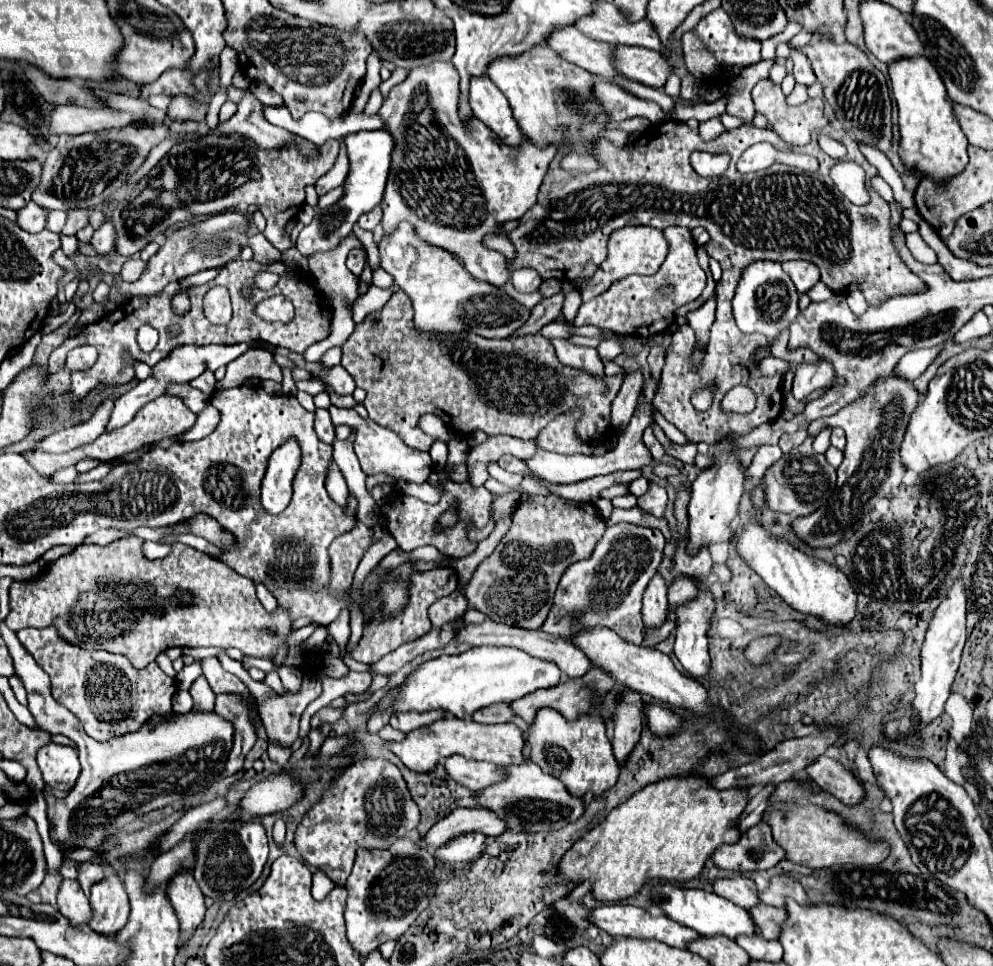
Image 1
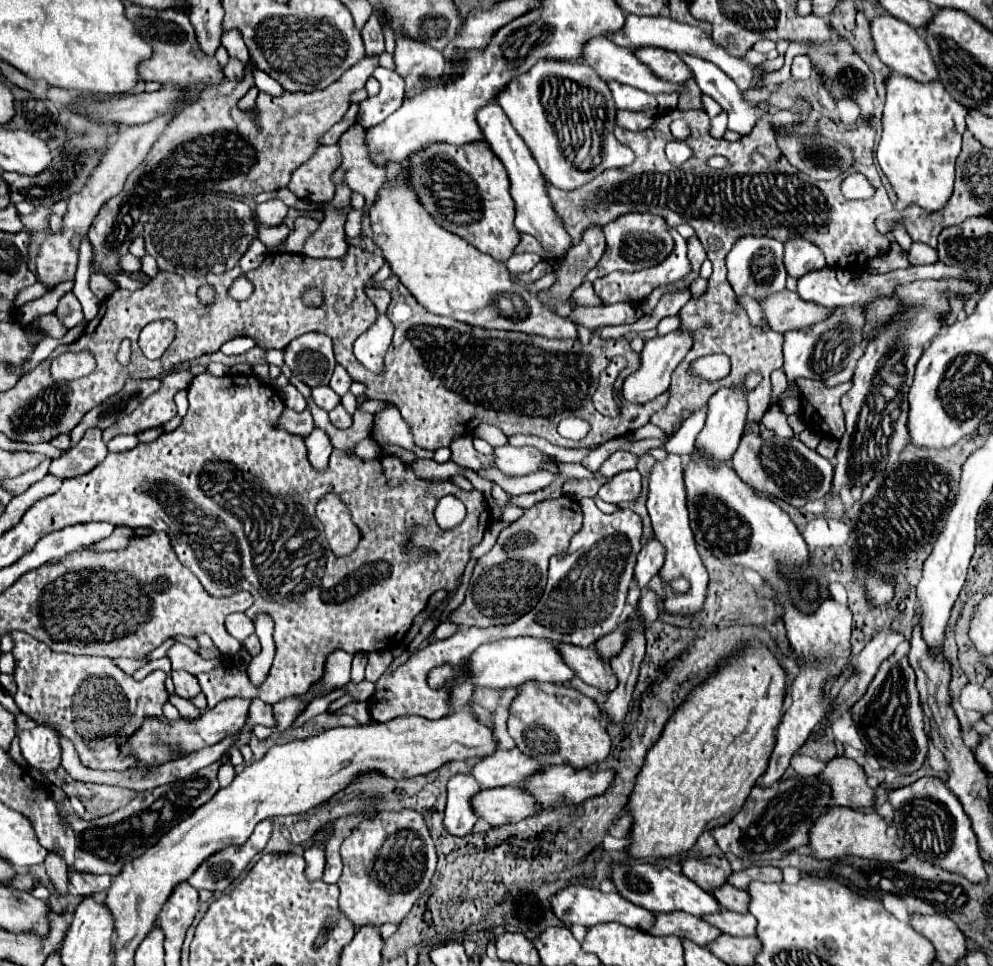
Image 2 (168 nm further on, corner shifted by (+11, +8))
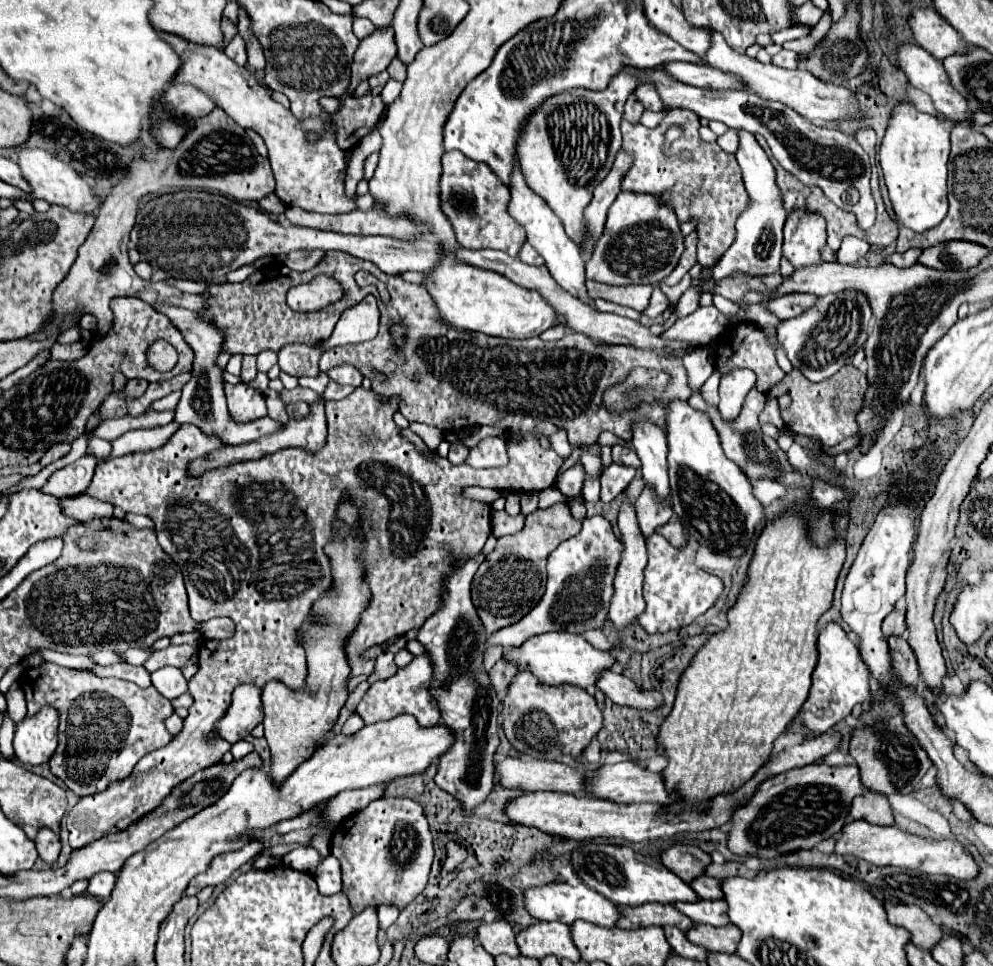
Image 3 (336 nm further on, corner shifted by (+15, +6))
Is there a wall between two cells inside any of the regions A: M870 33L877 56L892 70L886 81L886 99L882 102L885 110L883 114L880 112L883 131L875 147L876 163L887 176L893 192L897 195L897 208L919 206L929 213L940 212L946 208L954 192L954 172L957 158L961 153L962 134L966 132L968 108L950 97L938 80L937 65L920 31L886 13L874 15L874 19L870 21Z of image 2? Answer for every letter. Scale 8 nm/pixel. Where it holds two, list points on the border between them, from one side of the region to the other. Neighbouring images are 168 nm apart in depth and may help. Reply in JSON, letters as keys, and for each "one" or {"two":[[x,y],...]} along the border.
{"A":{"two":[[892,73],[896,72],[900,75],[906,75],[920,83],[937,79]]}}

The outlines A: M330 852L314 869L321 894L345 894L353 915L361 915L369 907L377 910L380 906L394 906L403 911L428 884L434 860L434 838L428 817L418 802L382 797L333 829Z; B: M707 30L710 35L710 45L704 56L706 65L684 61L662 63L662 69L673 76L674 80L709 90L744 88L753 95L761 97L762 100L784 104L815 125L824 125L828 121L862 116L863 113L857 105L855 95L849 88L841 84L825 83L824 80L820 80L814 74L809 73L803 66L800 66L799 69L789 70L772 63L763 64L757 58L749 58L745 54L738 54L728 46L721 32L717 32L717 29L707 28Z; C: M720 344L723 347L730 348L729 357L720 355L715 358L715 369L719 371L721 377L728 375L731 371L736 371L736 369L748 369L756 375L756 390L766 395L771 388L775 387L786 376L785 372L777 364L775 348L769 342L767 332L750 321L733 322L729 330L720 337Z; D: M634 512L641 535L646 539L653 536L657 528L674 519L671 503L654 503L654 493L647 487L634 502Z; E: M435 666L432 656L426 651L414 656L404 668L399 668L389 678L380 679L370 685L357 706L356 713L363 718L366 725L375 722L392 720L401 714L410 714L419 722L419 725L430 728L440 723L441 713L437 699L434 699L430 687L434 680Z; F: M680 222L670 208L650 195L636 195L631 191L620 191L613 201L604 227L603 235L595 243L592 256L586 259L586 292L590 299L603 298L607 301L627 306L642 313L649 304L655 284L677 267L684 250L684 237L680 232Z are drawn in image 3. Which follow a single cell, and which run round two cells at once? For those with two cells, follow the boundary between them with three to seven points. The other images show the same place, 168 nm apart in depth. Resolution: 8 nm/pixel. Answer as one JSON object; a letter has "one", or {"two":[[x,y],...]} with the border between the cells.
{"A":{"two":[[331,855],[339,863],[341,891]]},"B":{"two":[[706,65],[711,65],[718,70],[737,77],[743,87]]},"C":"one","D":"one","E":"one","F":{"two":[[586,280],[592,279],[617,286],[627,284],[652,284],[654,286]]}}

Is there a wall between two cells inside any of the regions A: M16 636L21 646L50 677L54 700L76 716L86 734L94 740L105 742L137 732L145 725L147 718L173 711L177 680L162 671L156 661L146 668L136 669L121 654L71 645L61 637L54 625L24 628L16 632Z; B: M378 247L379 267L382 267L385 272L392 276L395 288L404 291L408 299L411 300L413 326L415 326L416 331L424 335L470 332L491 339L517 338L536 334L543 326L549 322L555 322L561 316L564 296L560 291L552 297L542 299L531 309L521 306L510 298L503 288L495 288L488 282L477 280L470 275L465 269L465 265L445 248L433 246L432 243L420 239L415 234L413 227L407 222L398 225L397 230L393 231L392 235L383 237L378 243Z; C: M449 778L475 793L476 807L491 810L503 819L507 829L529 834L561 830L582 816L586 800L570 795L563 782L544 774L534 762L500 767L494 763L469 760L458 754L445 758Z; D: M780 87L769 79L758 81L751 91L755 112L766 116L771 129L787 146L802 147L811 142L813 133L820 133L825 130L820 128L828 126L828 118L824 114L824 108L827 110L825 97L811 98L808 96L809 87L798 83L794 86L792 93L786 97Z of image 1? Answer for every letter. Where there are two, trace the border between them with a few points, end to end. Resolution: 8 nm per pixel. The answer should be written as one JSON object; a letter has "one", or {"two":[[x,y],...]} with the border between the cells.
{"A":"one","B":{"two":[[531,309],[530,315],[522,326],[510,337]]},"C":{"two":[[501,767],[502,774],[500,779],[486,785],[475,793]]},"D":{"two":[[787,97],[786,100],[792,105],[811,98]]}}

